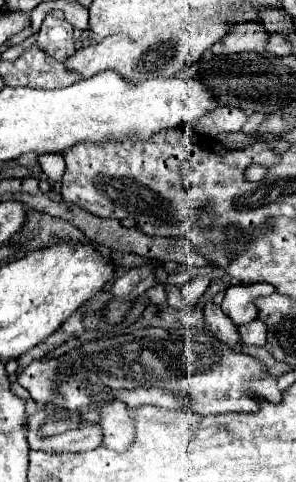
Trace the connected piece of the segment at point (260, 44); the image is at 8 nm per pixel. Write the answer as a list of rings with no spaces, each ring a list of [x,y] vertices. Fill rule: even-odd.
[[[244,22],[233,26],[231,30],[220,40],[225,45],[223,54],[240,52],[265,52],[265,44],[270,34],[261,26],[261,22]],[[255,26],[256,31],[252,30]]]

